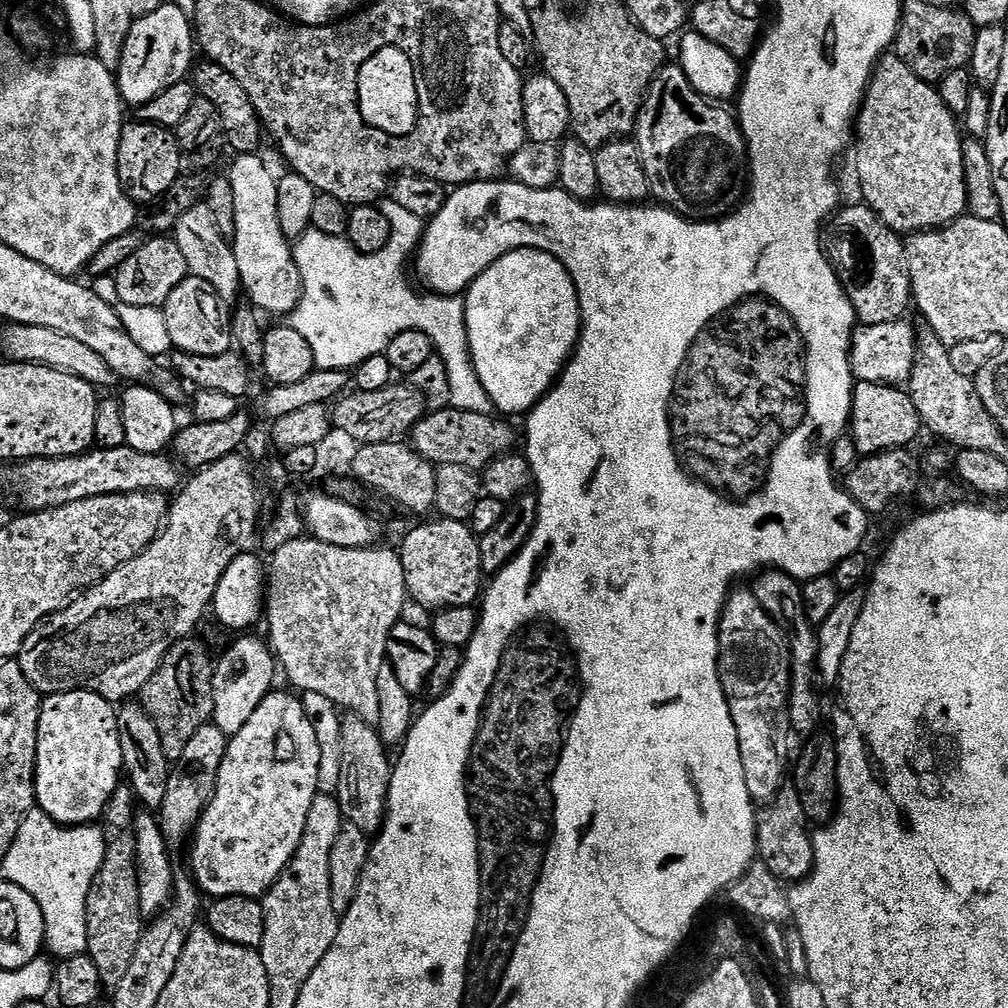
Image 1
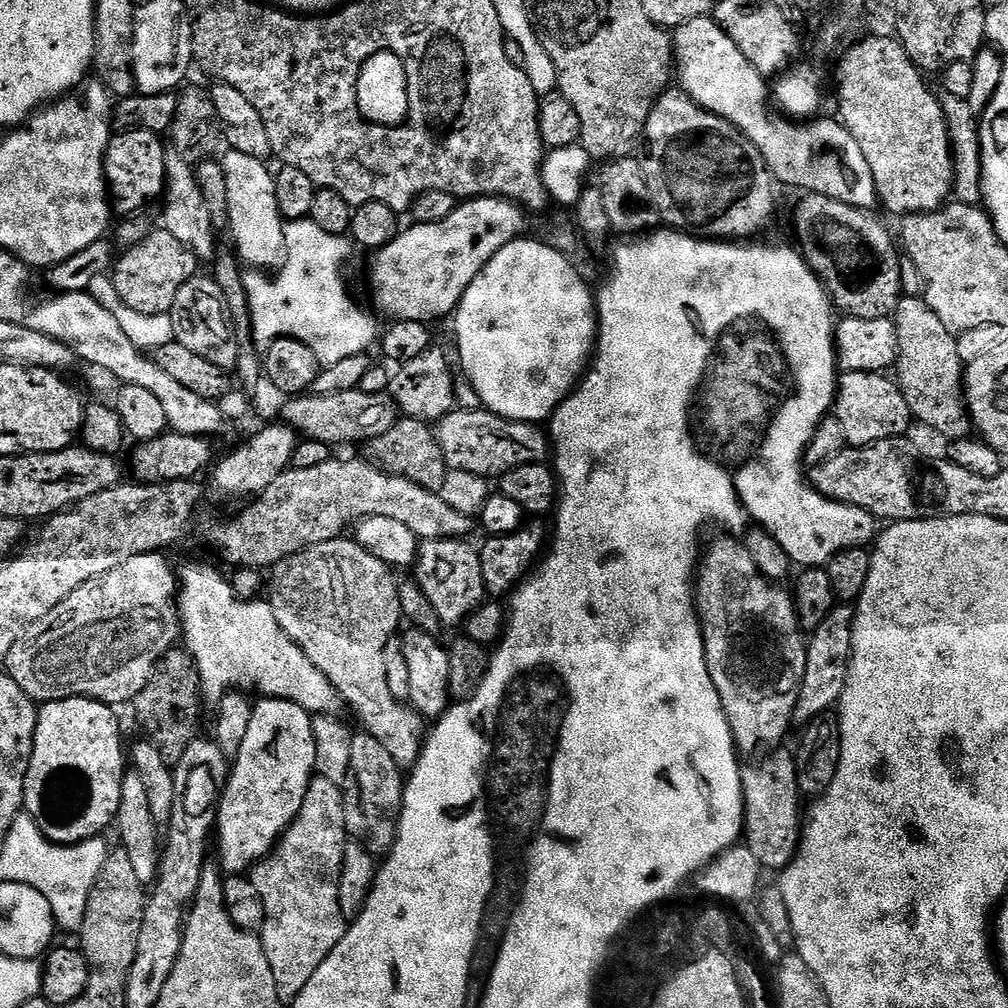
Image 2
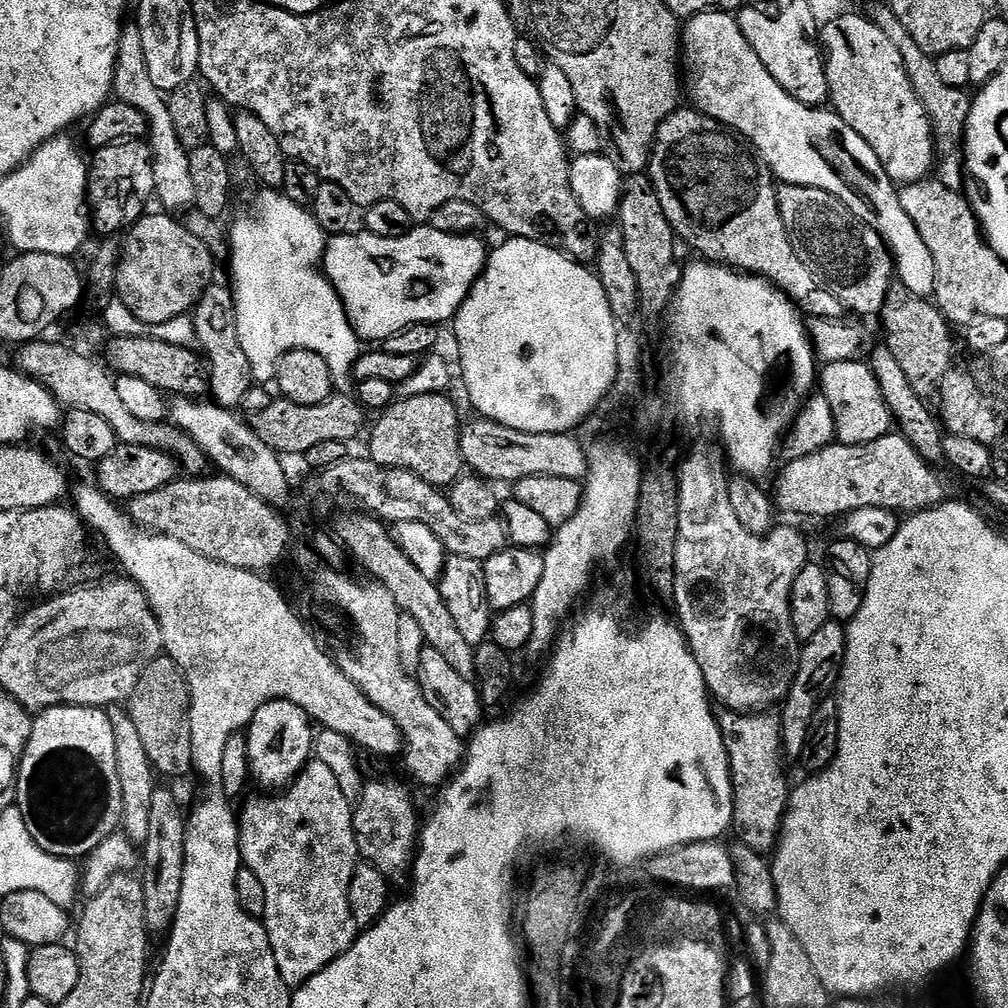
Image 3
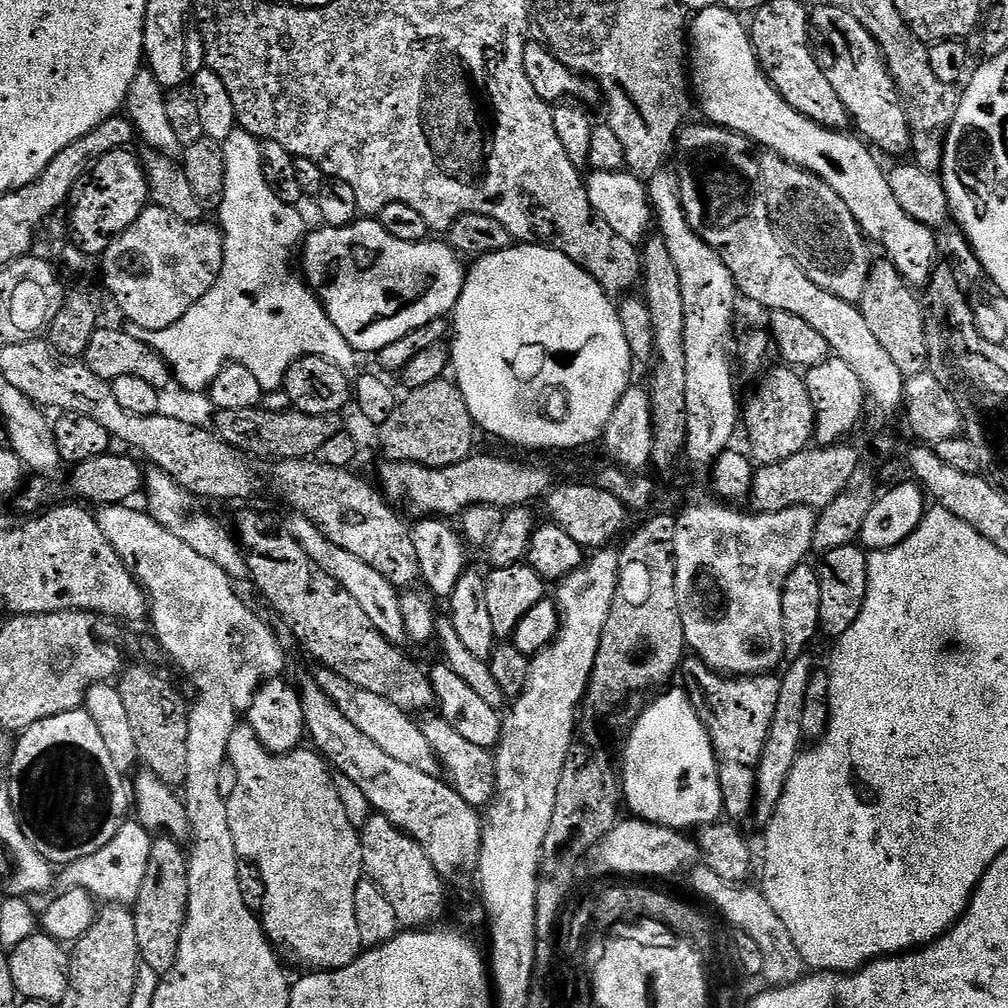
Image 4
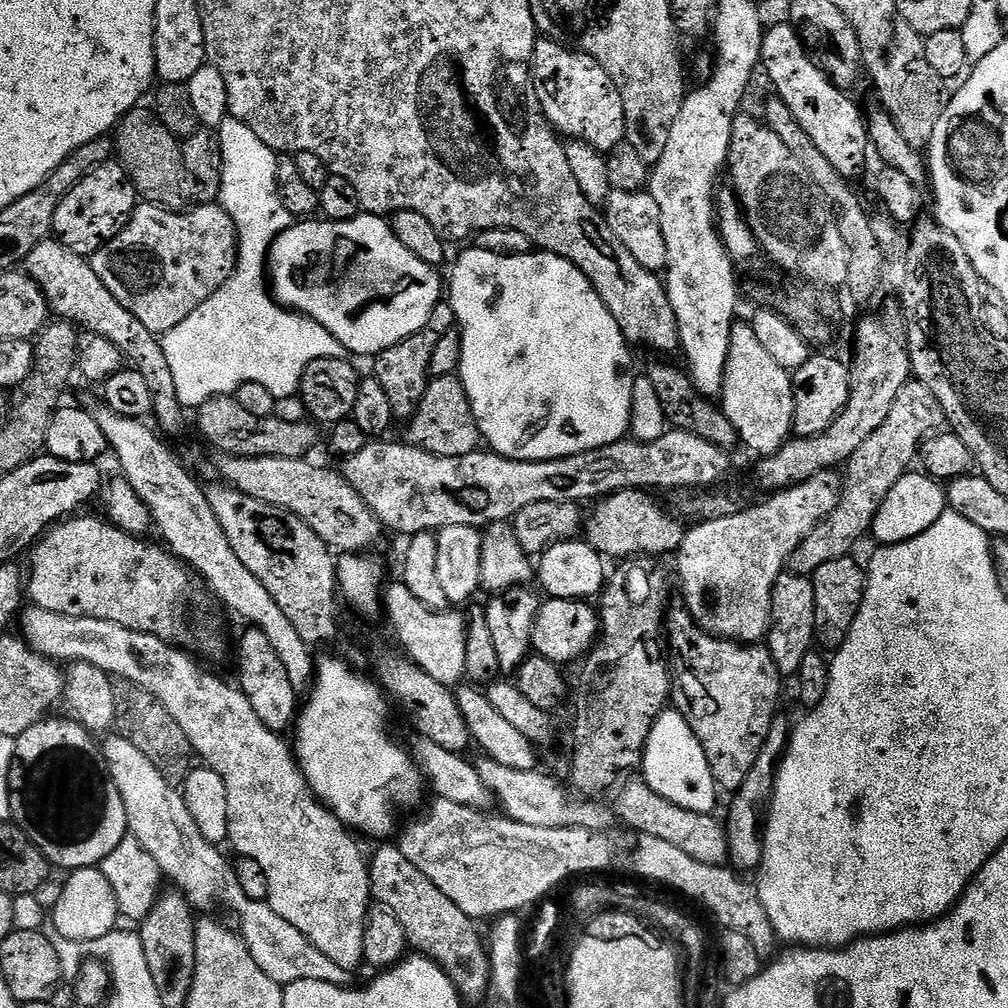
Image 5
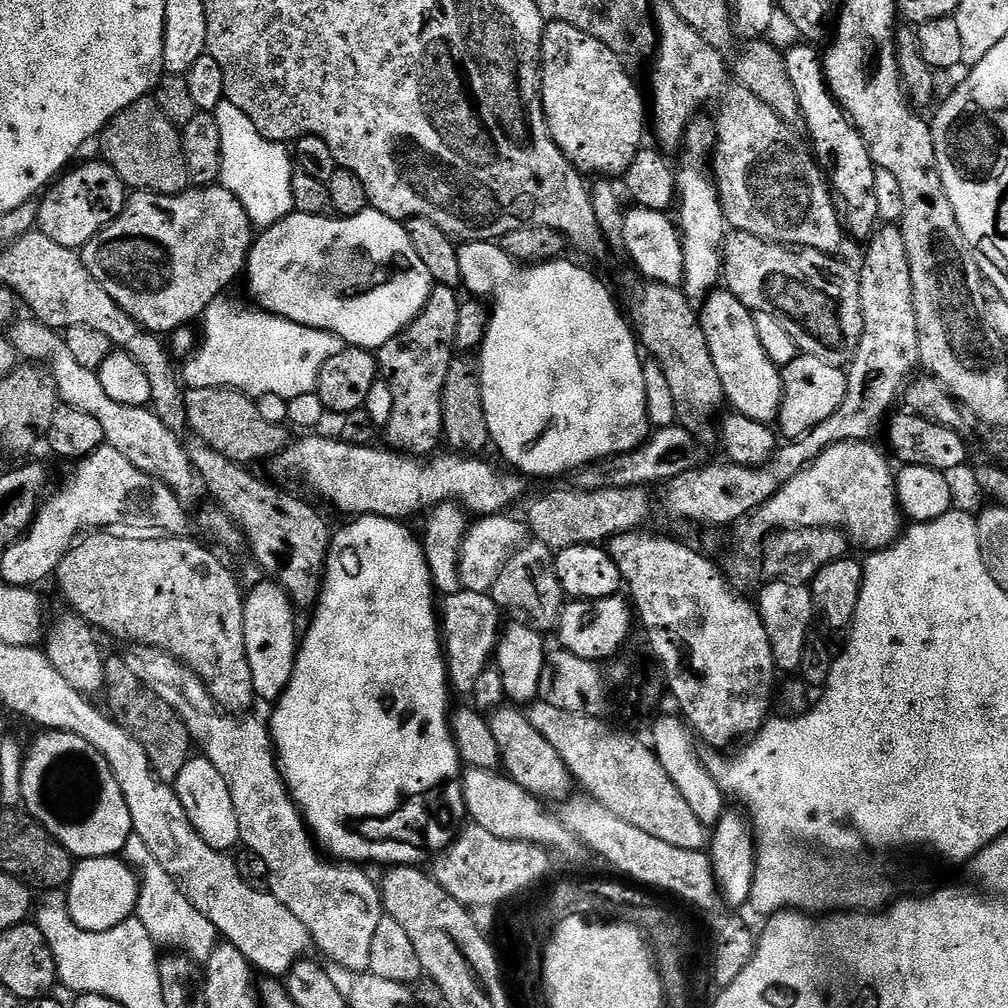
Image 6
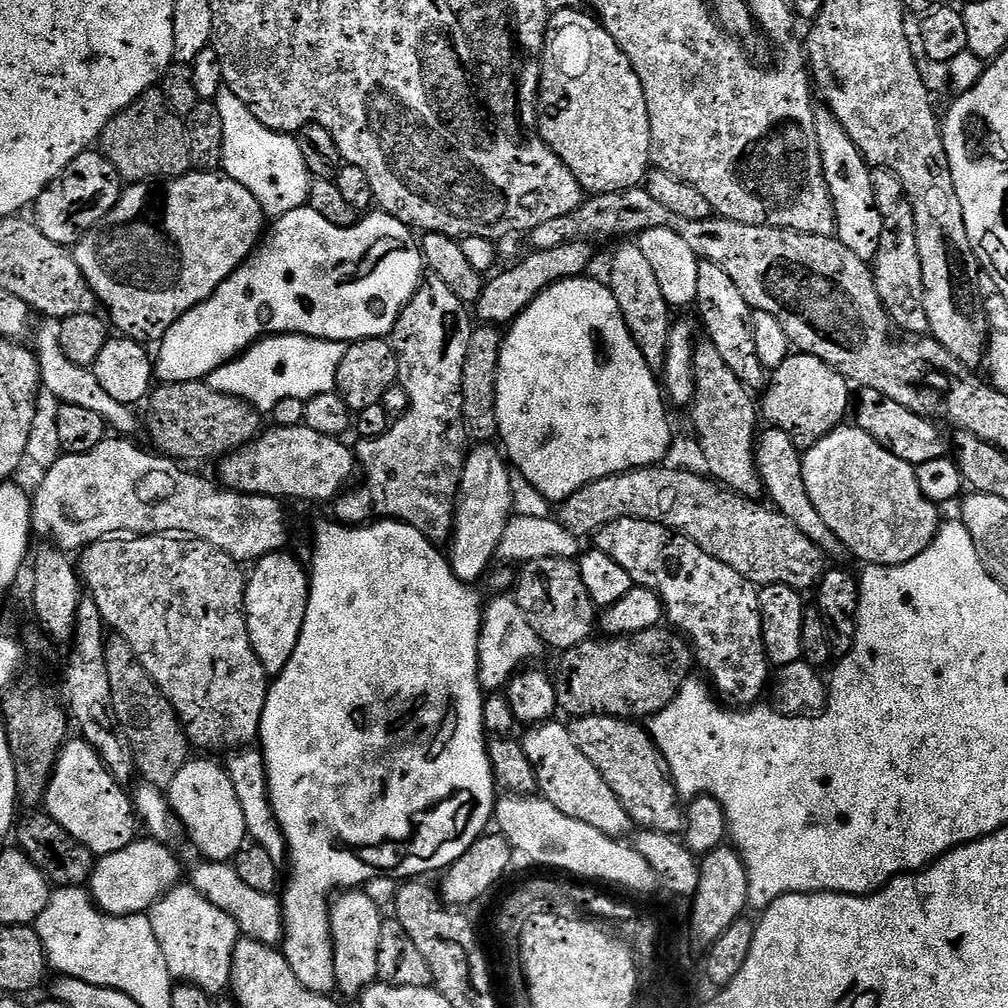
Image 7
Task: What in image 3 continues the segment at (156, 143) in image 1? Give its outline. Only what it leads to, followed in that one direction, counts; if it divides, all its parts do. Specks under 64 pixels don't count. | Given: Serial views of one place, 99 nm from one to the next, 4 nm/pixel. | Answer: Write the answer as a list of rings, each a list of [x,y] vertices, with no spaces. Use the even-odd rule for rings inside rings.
[[[122,140],[95,149],[88,169],[88,214],[90,228],[97,237],[107,238],[131,229],[145,215],[148,199],[156,191],[152,151],[144,140]]]

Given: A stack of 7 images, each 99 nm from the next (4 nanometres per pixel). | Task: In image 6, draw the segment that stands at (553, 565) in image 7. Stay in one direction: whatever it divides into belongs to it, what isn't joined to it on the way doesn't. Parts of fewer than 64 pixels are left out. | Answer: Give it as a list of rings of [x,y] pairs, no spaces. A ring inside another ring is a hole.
[[[525,543],[508,557],[506,566],[498,574],[490,593],[492,601],[502,610],[508,611],[509,608],[512,612],[521,612],[525,621],[541,630],[555,629],[559,625],[566,597],[553,564],[553,557],[544,545]]]

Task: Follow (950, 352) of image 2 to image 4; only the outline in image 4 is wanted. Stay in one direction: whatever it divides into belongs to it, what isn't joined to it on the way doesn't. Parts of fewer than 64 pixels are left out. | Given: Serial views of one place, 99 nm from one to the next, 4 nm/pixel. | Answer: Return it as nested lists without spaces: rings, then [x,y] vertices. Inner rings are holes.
[[[880,258],[877,264],[875,261],[869,267],[866,290],[862,294],[858,307],[862,318],[866,318],[870,331],[876,335],[879,344],[888,351],[890,358],[894,358],[898,370],[902,370],[905,377],[927,369],[928,351],[926,350],[924,305],[921,297],[913,291],[902,274],[887,258]]]

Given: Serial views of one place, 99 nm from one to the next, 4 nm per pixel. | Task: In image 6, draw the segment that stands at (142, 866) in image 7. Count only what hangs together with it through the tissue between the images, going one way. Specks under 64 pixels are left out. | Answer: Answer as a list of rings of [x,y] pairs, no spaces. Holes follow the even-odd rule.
[[[114,856],[80,860],[66,887],[70,918],[87,932],[114,930],[122,922],[133,919],[140,892],[140,876],[123,859]]]

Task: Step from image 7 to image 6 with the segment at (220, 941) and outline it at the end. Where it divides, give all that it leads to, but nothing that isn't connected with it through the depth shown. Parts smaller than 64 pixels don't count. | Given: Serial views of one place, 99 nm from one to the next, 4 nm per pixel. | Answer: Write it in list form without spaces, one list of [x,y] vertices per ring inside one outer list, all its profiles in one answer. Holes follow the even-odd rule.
[[[135,833],[127,839],[122,856],[125,863],[134,867],[140,876],[140,892],[134,914],[150,934],[151,940],[161,949],[183,952],[195,962],[206,964],[220,944],[217,927],[190,902],[174,877],[157,862],[146,842]]]

